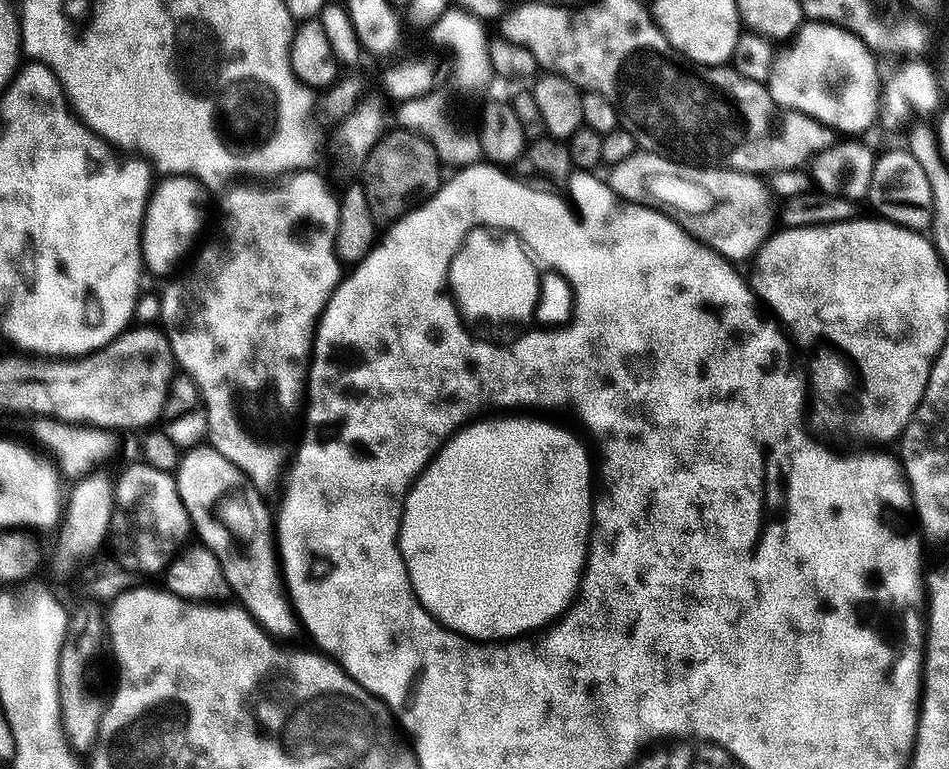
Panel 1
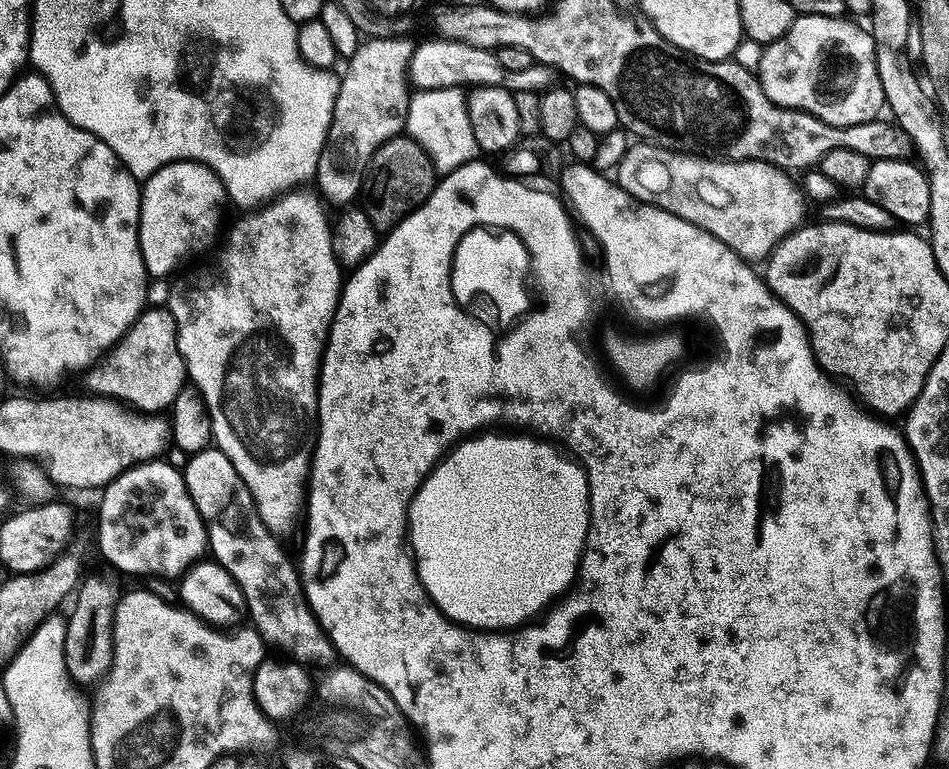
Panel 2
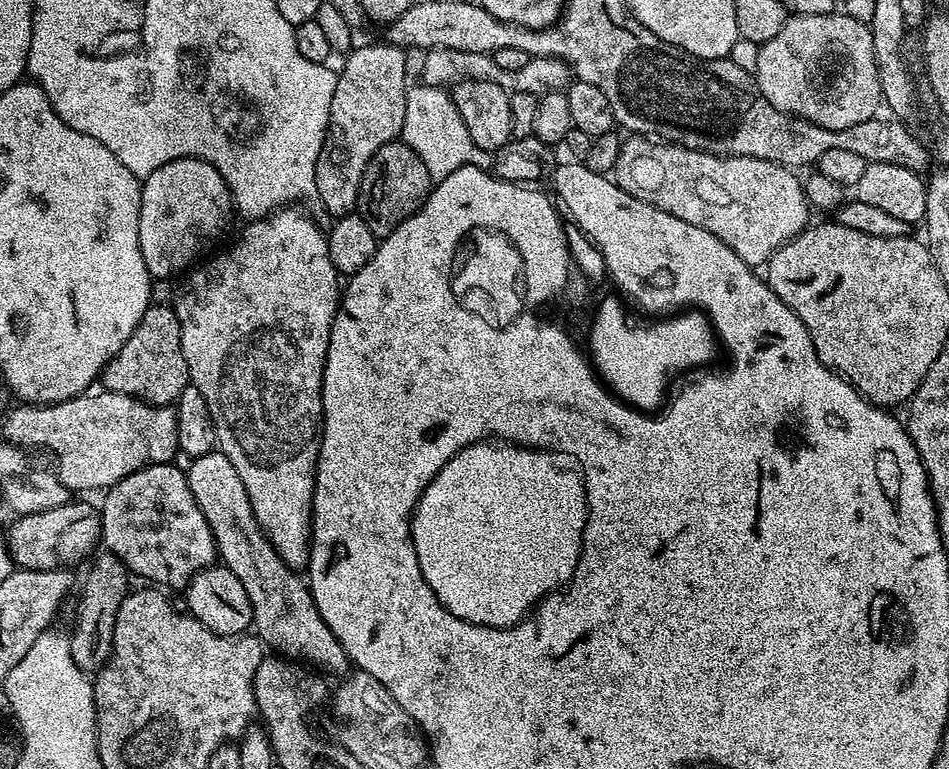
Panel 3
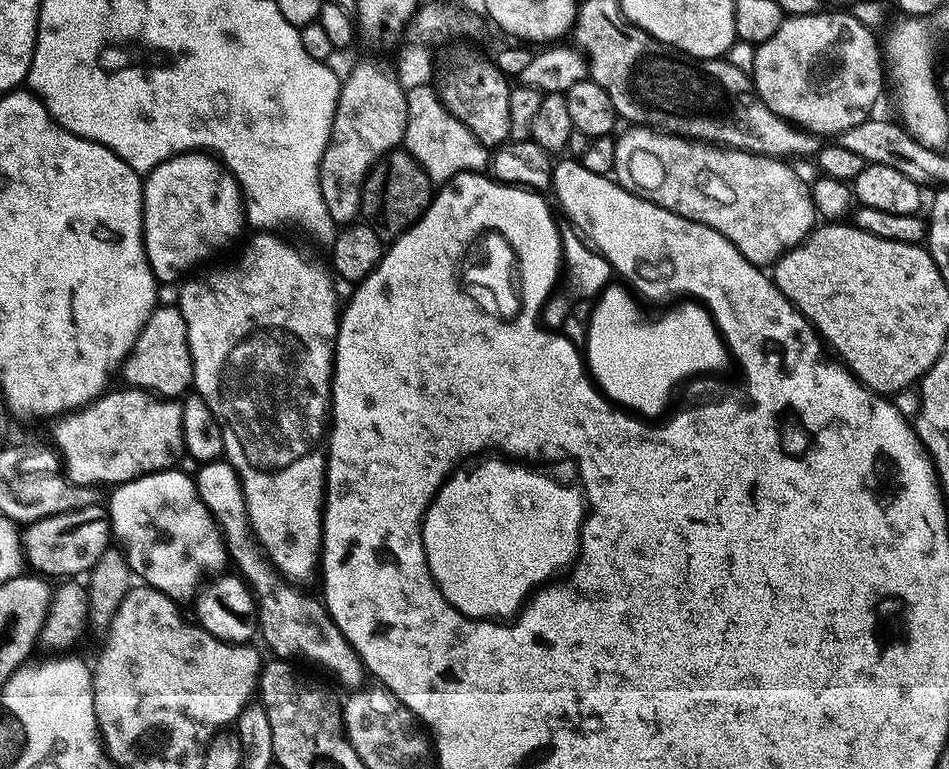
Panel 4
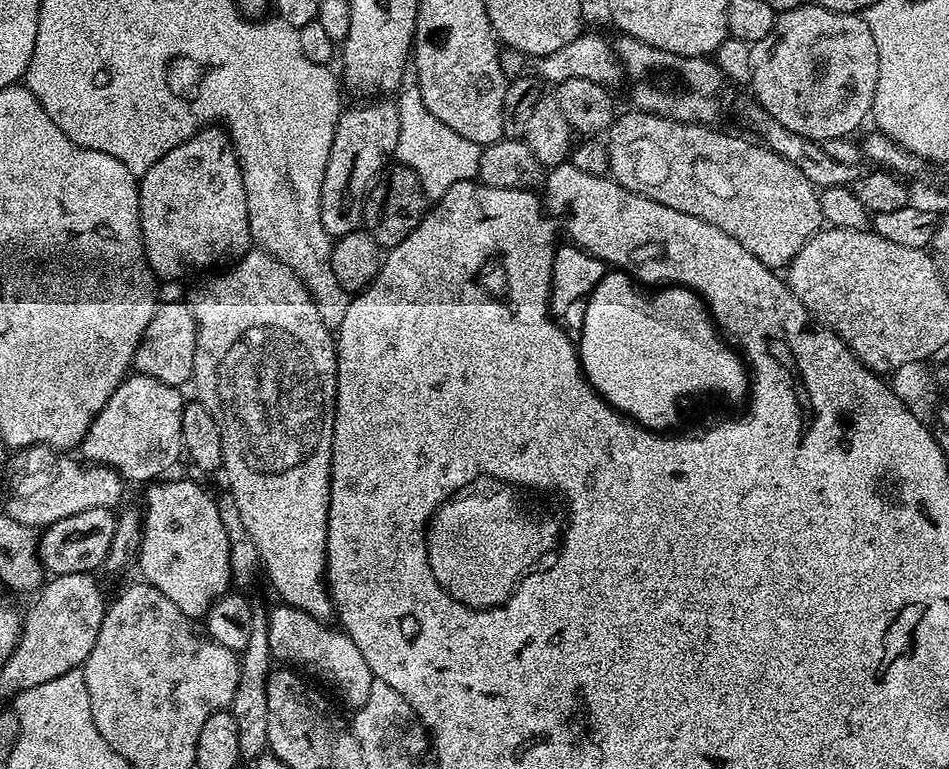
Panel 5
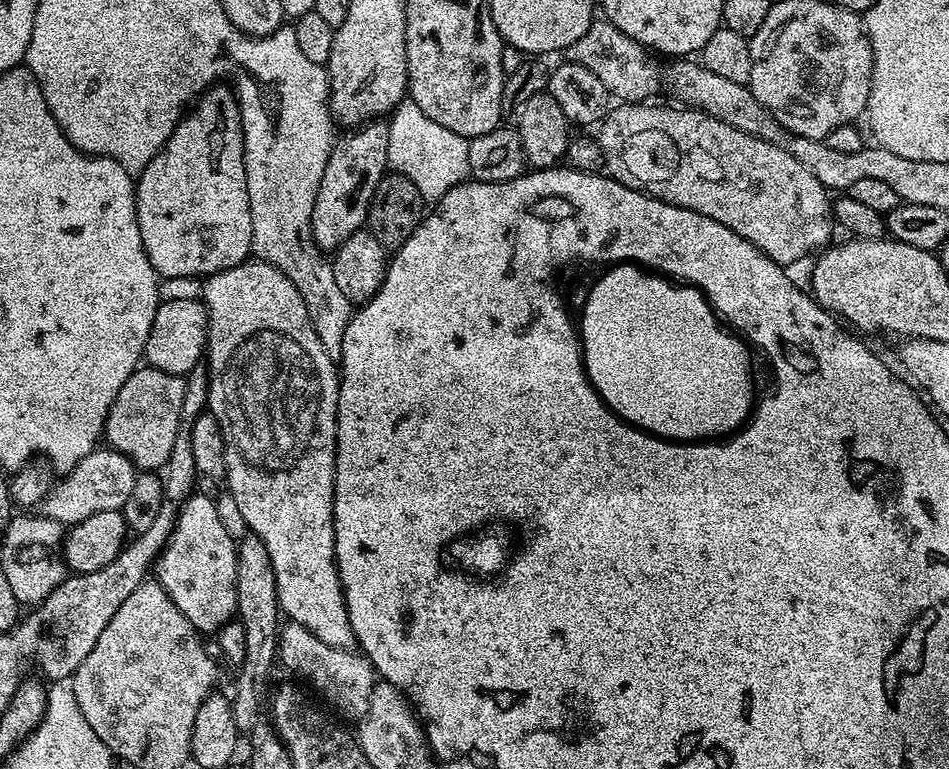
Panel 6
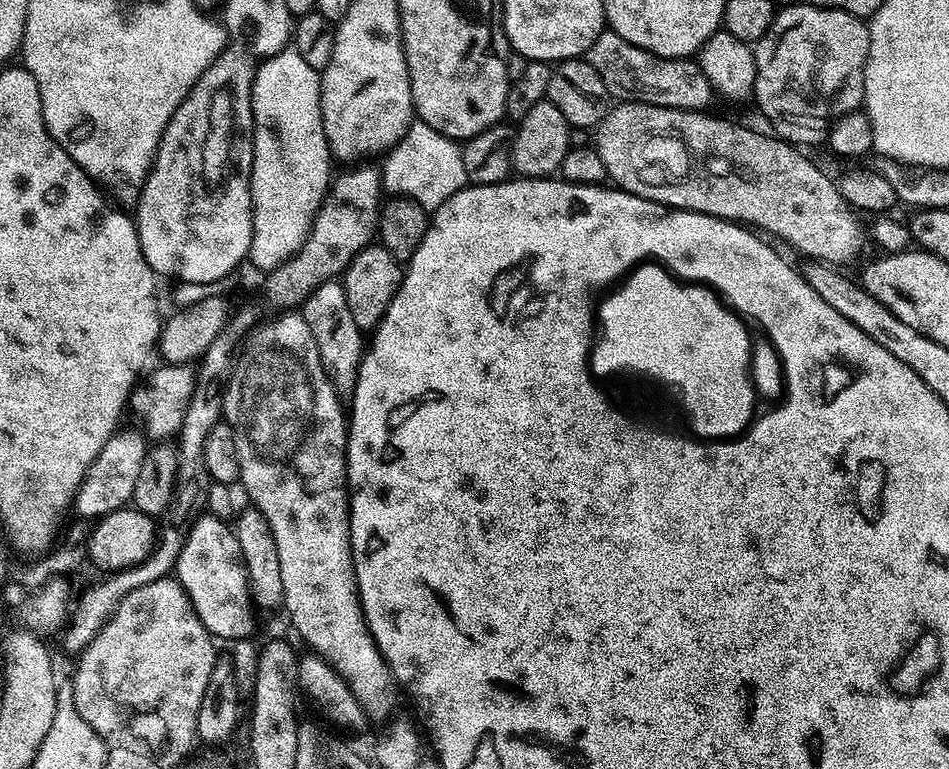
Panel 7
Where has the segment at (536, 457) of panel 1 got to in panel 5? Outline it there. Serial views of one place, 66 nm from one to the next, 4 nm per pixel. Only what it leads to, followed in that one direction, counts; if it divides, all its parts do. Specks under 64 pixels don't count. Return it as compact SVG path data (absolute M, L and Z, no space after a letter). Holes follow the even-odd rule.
M496 486L493 492L471 492L457 494L437 508L428 530L428 561L434 578L458 602L471 608L498 608L509 600L517 584L541 563L539 560L547 552L557 551L562 539L562 520L552 512L535 512L520 501L519 491L508 486Z

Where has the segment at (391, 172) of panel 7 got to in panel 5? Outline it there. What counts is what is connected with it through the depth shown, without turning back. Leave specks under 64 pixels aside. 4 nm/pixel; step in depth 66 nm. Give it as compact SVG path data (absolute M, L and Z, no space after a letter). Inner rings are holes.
M410 84L403 87L397 95L396 105L400 130L394 153L395 159L414 170L429 201L440 200L446 191L458 182L477 177L481 145L455 133L444 122L434 117L434 114L430 114L417 86Z

